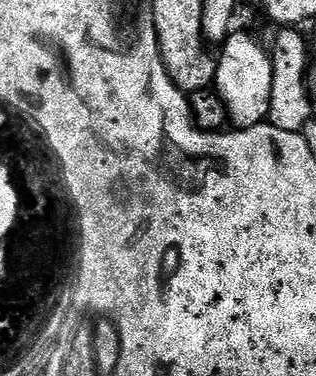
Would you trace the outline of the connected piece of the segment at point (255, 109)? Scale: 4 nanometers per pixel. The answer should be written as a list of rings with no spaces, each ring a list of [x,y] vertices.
[[[231,31],[217,53],[218,75],[216,90],[230,115],[229,123],[235,129],[251,128],[263,123],[269,114],[272,98],[273,62],[271,53],[262,49],[246,32]]]

